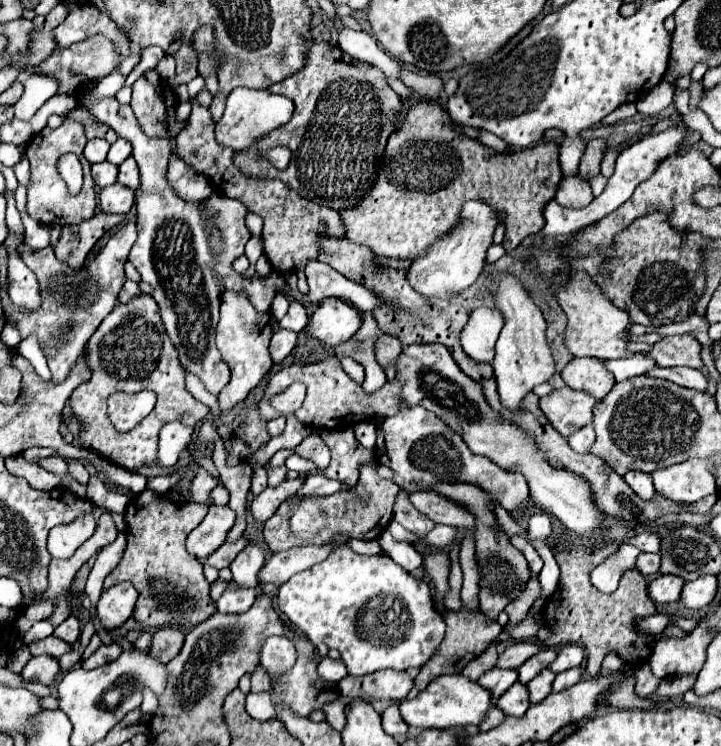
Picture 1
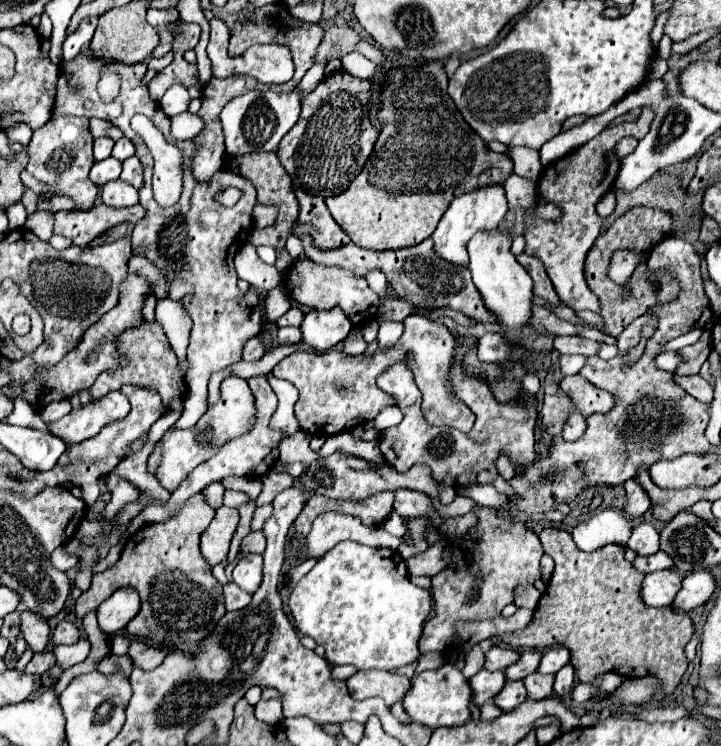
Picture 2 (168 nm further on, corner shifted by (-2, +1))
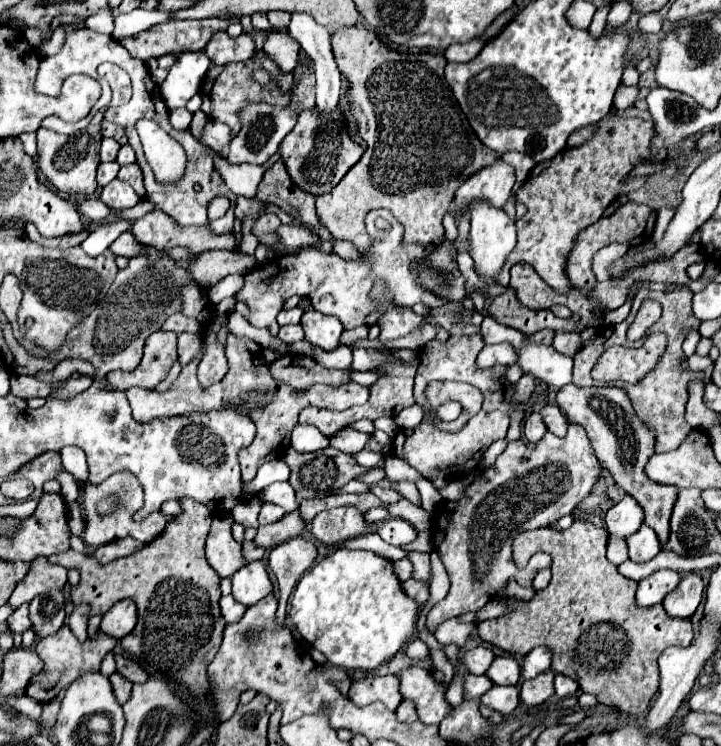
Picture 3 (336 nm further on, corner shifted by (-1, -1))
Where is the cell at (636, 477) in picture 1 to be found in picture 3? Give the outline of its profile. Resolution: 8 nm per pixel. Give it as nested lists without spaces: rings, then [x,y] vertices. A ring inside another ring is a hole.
[[[624,496],[616,506],[612,506],[604,518],[610,536],[616,538],[632,536],[642,526],[642,520],[644,520],[644,512],[630,496]]]

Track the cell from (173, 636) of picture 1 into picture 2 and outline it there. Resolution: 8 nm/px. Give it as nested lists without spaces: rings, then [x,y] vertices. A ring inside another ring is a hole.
[[[137,640],[131,642],[127,654],[133,658],[133,664],[139,666],[139,668],[143,668],[143,670],[153,670],[153,668],[157,668],[157,666],[163,662],[163,658],[165,658],[165,650],[147,646],[147,644],[137,642]]]

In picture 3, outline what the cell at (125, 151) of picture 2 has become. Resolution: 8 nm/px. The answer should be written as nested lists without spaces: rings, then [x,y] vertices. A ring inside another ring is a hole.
[[[126,144],[126,146],[122,146],[122,148],[120,148],[120,152],[118,152],[118,158],[116,158],[116,162],[118,162],[120,166],[136,162],[136,154],[134,154],[134,150],[132,150],[132,146],[130,146],[130,144]]]

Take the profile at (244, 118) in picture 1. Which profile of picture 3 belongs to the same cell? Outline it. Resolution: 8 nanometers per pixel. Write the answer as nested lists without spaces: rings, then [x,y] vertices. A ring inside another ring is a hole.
[[[266,104],[248,106],[246,112],[242,112],[242,130],[230,142],[228,160],[250,160],[246,164],[264,164],[264,162],[268,162],[268,158],[276,154],[276,150],[278,150],[280,142],[284,140],[284,136],[294,128],[296,120],[298,120],[298,112],[292,106],[286,106],[282,110],[272,110]]]

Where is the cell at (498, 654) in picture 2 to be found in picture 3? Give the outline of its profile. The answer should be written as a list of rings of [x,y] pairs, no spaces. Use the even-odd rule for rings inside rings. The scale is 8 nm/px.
[[[476,646],[468,652],[462,654],[460,662],[466,666],[466,670],[470,674],[484,674],[490,666],[490,662],[494,660],[494,654],[490,648],[484,648],[484,646]]]

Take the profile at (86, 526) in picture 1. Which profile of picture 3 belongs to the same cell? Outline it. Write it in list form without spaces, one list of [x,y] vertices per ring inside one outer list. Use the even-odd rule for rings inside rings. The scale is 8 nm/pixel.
[[[36,558],[32,562],[32,570],[30,574],[16,586],[16,590],[12,592],[8,604],[18,608],[24,602],[30,602],[36,596],[44,596],[50,590],[58,590],[64,588],[66,584],[66,568],[62,566],[54,566],[50,564],[46,558]]]

